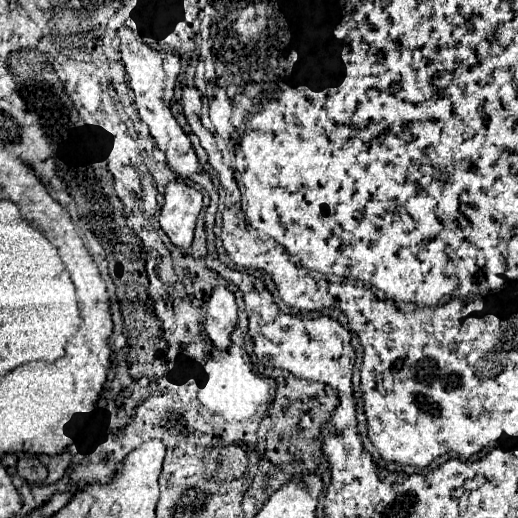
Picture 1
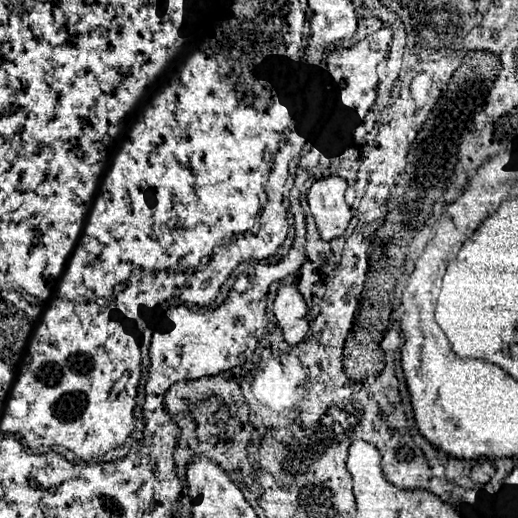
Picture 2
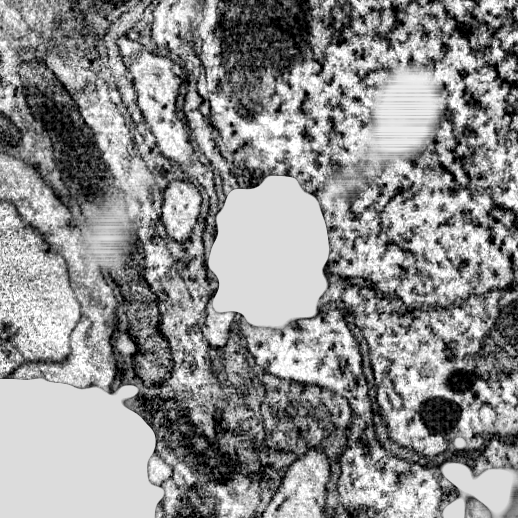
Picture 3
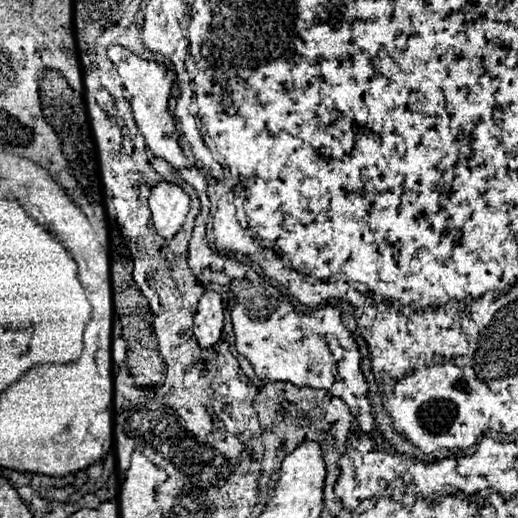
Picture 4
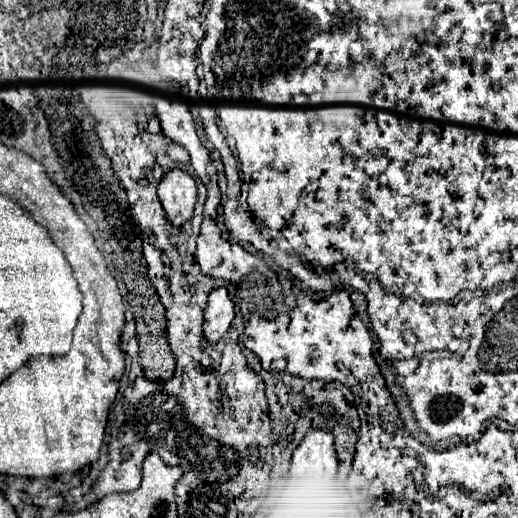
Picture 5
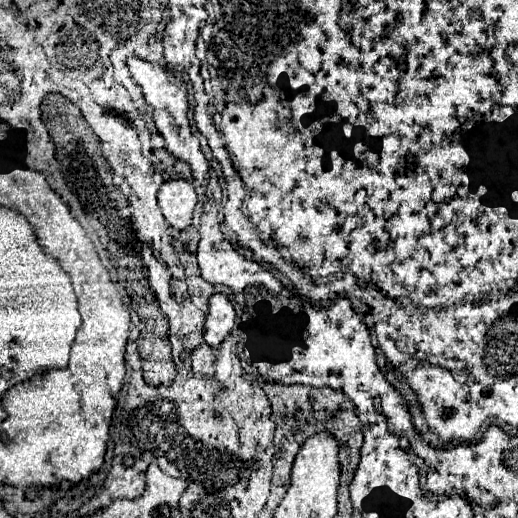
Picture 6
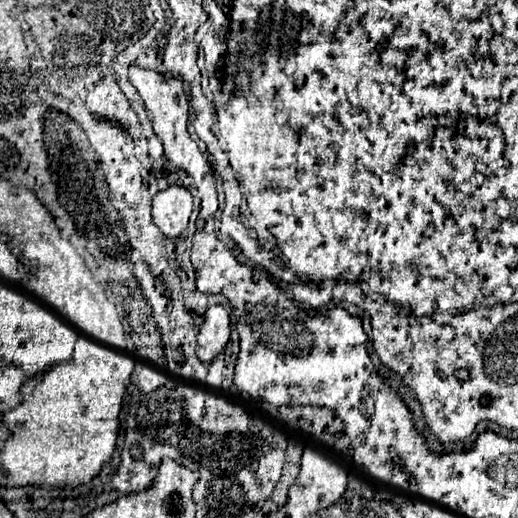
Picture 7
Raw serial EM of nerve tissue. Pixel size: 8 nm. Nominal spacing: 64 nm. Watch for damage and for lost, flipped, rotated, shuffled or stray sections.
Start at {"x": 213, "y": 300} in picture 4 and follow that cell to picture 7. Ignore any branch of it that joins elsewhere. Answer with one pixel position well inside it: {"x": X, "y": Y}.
{"x": 215, "y": 333}

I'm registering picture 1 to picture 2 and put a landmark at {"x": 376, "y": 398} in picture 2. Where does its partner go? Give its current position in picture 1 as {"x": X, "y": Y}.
{"x": 136, "y": 401}

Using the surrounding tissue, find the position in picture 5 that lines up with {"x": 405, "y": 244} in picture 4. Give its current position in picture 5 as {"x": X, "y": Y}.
{"x": 409, "y": 234}

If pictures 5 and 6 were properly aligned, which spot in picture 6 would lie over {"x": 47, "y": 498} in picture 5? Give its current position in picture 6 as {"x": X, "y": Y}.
{"x": 47, "y": 501}

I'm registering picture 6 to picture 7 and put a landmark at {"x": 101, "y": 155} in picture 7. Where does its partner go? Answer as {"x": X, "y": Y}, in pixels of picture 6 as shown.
{"x": 107, "y": 144}

